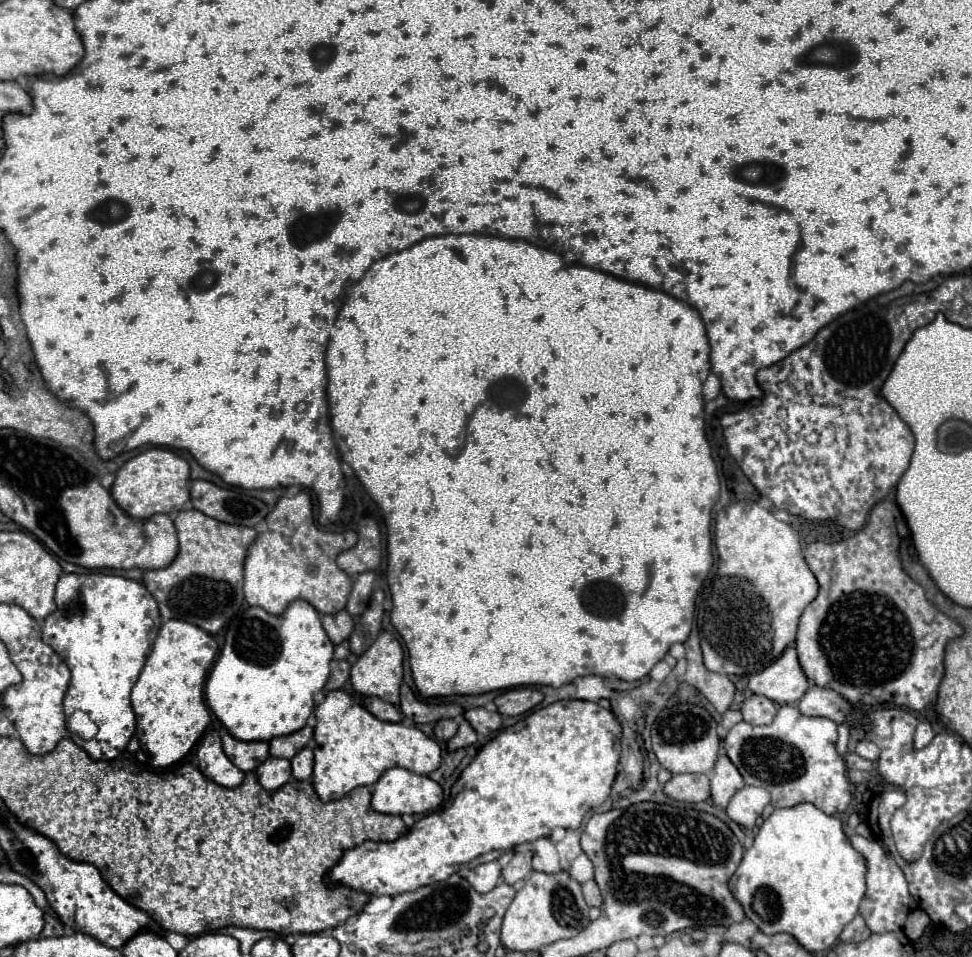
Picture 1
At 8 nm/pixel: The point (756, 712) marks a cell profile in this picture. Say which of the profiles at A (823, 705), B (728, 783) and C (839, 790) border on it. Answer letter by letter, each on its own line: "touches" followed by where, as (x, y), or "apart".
A: apart
B: apart
C: touches (757, 724)

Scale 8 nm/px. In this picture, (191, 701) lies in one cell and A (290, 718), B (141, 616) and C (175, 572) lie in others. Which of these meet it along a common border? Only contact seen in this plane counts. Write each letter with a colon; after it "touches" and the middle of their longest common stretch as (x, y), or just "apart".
A: touches (205, 682)
B: touches (138, 678)
C: touches (192, 624)

